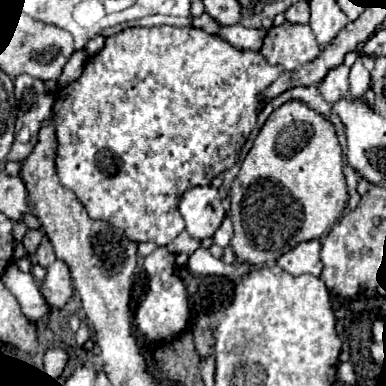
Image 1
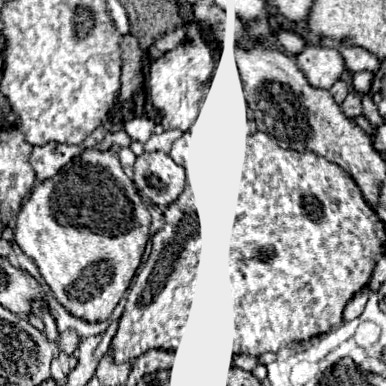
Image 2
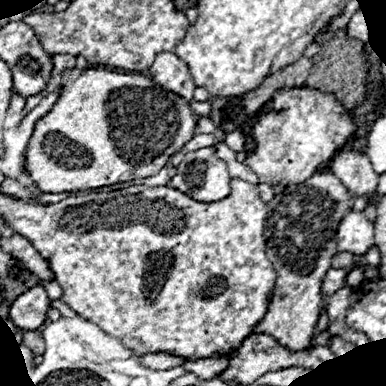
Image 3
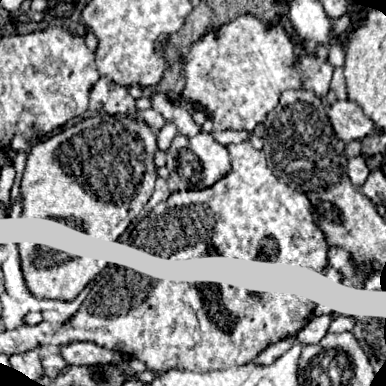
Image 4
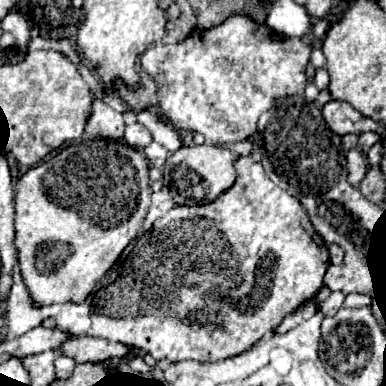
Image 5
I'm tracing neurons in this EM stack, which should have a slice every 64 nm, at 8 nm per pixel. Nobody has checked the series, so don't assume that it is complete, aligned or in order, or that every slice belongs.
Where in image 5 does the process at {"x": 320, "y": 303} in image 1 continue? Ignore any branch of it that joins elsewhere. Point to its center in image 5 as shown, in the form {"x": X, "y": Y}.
{"x": 122, "y": 17}

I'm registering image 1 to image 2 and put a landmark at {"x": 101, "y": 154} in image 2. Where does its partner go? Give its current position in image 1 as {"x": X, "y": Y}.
{"x": 249, "y": 249}

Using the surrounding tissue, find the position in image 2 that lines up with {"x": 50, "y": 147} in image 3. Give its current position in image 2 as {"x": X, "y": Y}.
{"x": 74, "y": 299}

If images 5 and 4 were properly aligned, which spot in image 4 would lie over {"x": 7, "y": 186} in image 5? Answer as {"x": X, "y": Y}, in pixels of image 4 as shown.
{"x": 11, "y": 160}

